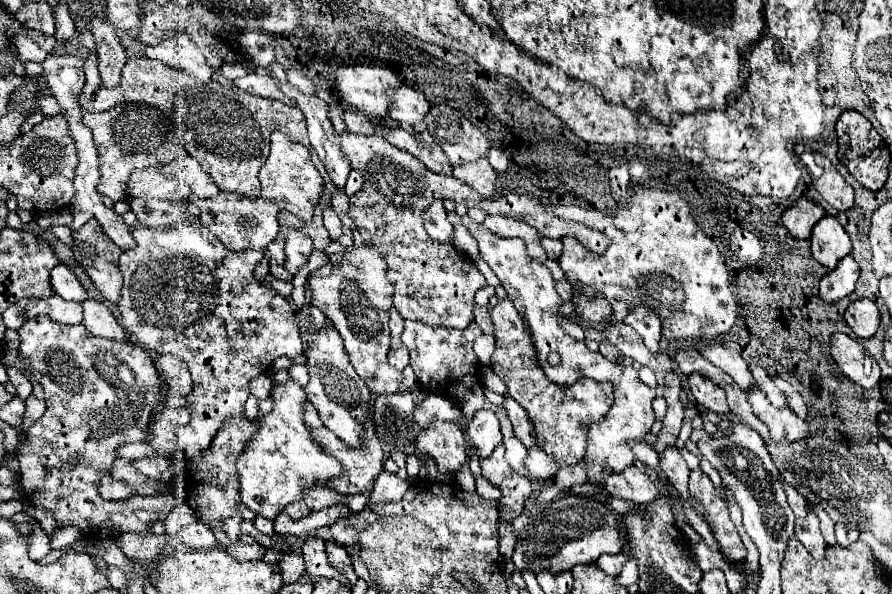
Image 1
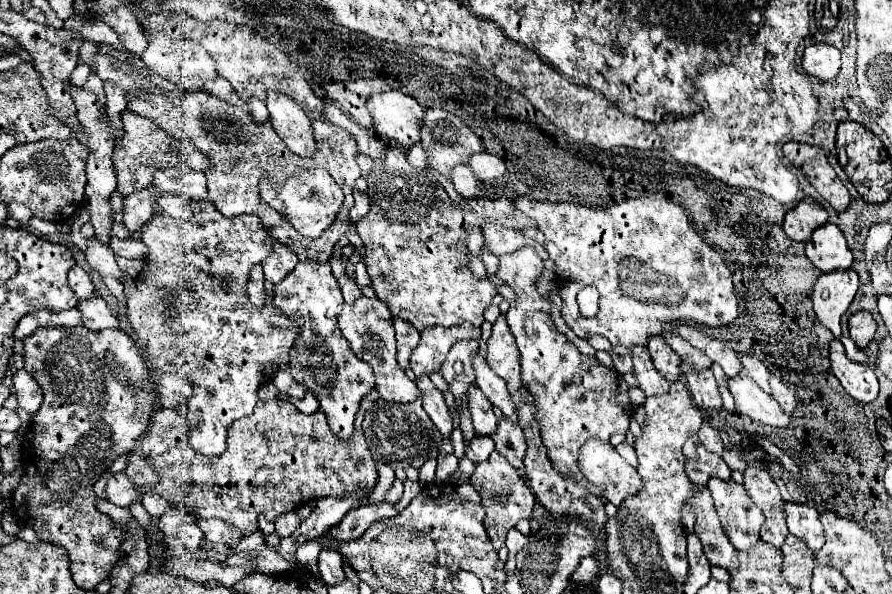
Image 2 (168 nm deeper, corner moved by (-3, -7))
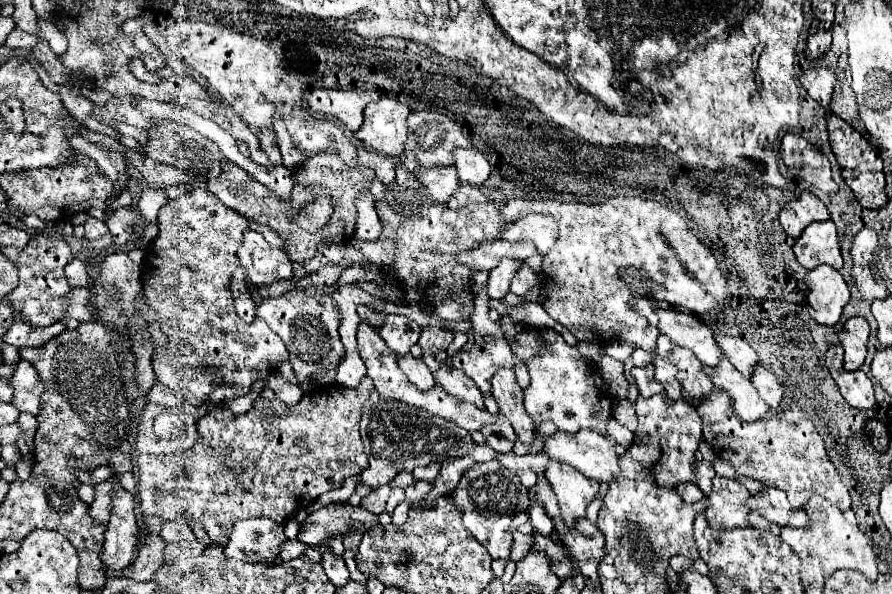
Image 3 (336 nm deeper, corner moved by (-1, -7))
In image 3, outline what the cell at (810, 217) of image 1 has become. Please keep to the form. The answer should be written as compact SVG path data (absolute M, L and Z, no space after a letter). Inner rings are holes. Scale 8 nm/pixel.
M802 191L798 195L798 199L786 203L780 211L780 223L784 227L784 231L790 235L790 237L798 237L810 223L816 223L816 221L828 221L830 215L828 215L828 209L826 205L810 191Z

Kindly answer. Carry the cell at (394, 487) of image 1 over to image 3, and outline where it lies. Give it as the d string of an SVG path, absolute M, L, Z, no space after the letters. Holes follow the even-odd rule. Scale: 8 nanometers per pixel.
M332 503L306 517L306 521L300 527L298 541L306 543L310 547L324 545L326 539L330 539L330 537L336 537L336 535L342 537L342 535L350 533L352 521L360 521L366 525L366 529L370 529L376 525L376 515L368 513L362 507Z

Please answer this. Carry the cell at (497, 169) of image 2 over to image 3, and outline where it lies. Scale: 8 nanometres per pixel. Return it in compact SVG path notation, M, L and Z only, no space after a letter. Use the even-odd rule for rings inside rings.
M456 149L452 157L454 157L454 167L458 171L460 183L482 185L492 173L490 163L478 149Z

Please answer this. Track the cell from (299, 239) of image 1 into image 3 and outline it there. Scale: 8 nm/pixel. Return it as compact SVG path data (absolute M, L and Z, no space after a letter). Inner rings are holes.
M292 289L280 297L264 299L256 307L256 317L264 319L268 327L282 337L298 381L316 379L320 373L340 363L340 355L344 353L344 345L338 335L340 313L330 295L306 295L304 291Z

